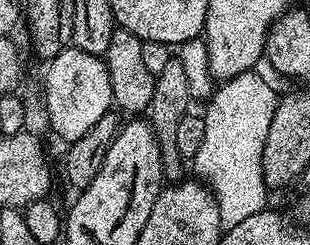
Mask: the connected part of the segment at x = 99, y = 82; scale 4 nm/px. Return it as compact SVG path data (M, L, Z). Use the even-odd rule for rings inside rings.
M74 46L65 47L58 57L47 64L48 76L44 79L44 107L48 110L48 123L65 144L78 141L90 128L113 110L110 73L99 55L91 55Z

